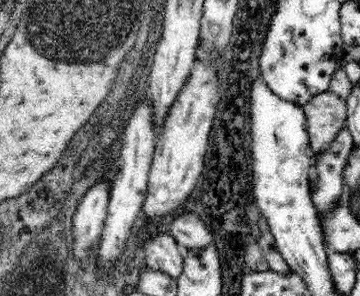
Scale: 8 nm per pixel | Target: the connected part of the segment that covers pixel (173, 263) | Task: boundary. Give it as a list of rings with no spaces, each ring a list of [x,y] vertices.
[[[169,233],[148,239],[144,247],[147,266],[172,276],[175,280],[184,267],[184,251]]]

